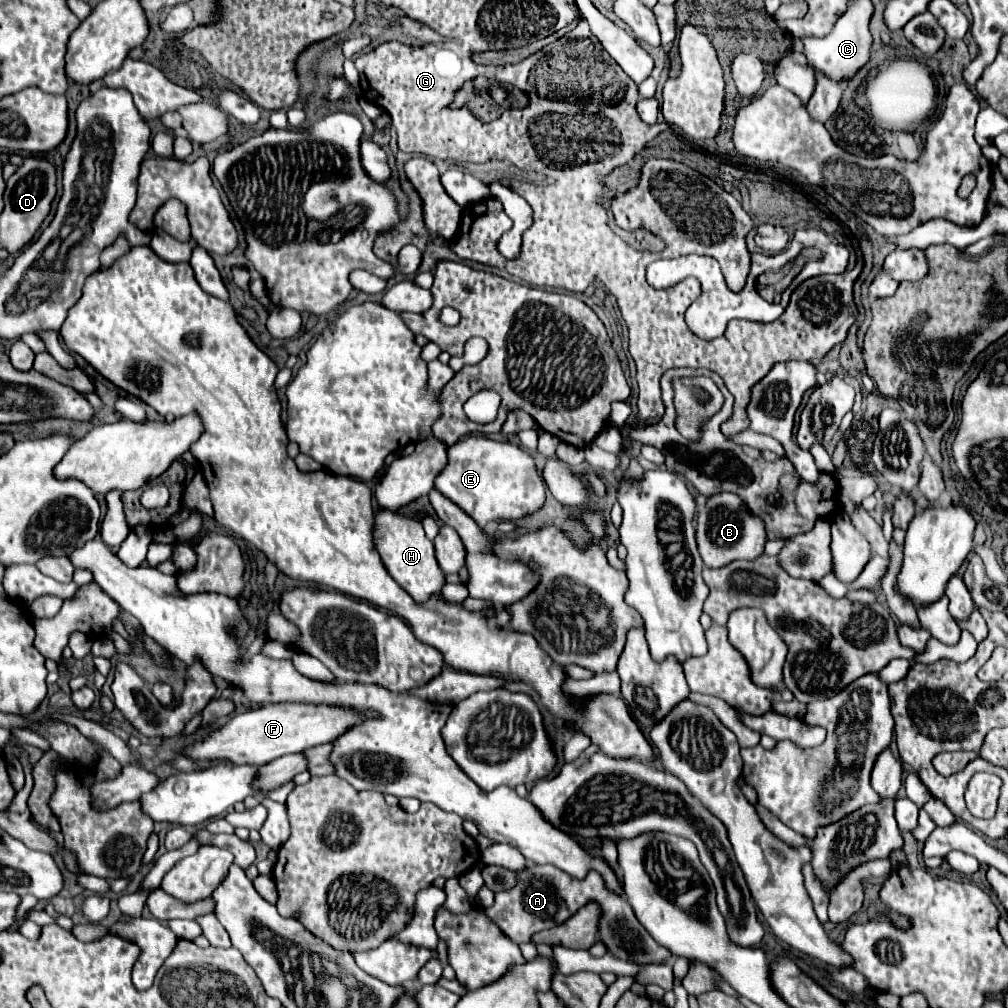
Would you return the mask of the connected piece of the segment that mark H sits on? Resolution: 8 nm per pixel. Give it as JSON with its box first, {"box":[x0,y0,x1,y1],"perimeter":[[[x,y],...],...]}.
{"box":[376,510,446,602],"perimeter":[[[380,510],[376,514],[376,548],[380,552],[380,558],[384,566],[388,568],[390,576],[416,600],[426,602],[432,594],[440,592],[446,584],[446,576],[440,570],[436,558],[434,558],[434,544],[426,538],[422,524],[414,518],[404,518],[396,512]]]}

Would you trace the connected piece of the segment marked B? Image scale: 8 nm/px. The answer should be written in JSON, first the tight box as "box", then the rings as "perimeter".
{"box":[696,494,766,568],"perimeter":[[[716,494],[696,514],[698,552],[708,568],[722,568],[734,560],[754,560],[764,552],[766,530],[764,522],[752,516],[736,494]]]}

